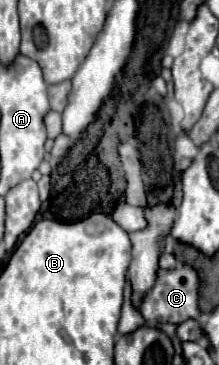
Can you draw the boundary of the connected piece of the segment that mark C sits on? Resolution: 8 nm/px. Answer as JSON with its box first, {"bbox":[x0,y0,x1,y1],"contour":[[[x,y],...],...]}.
{"bbox":[138,265,200,325],"contour":[[[178,265],[174,269],[158,269],[156,271],[156,281],[150,291],[142,297],[138,309],[146,323],[150,325],[160,325],[160,323],[178,323],[186,319],[198,319],[200,309],[198,309],[198,289],[200,289],[200,279],[198,271],[192,265]]]}

